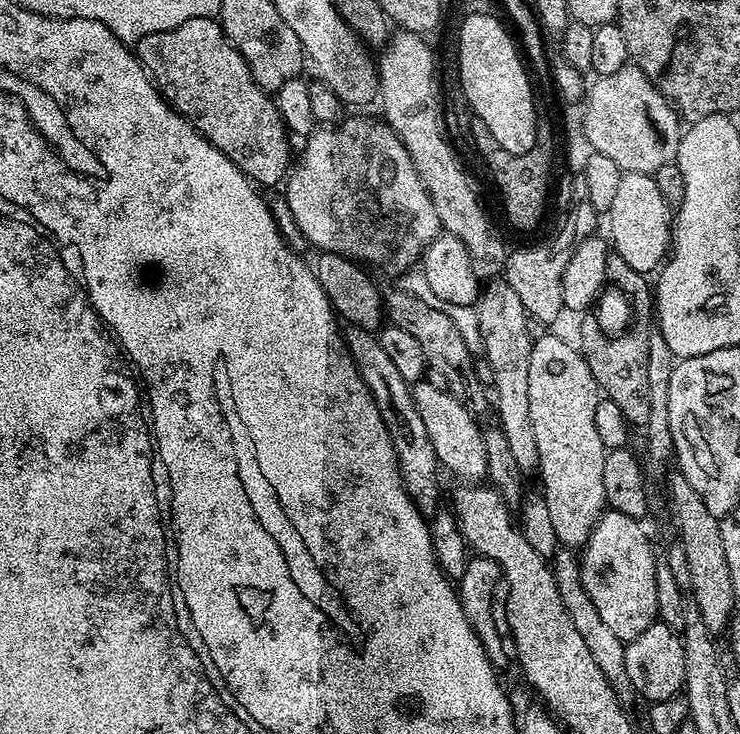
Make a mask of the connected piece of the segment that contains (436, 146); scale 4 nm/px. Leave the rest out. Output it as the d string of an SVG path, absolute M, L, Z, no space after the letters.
M396 30L389 35L387 43L383 45L380 53L384 53L381 54L380 60L378 56L378 100L384 103L383 119L398 134L402 146L406 146L410 158L434 202L434 210L440 219L441 229L447 235L458 237L466 246L473 261L480 262L487 256L501 255L500 257L503 257L506 247L504 248L503 242L496 237L496 232L492 229L492 224L488 221L483 206L480 205L480 192L476 189L471 174L464 169L459 154L452 149L452 144L448 141L448 128L444 125L444 104L440 101L440 88L436 85L436 60L432 57L431 46L424 40L427 39L423 35Z

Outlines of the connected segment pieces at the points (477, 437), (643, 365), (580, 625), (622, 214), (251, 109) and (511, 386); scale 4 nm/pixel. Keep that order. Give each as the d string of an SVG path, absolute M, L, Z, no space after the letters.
M421 382L411 385L414 406L418 410L422 422L426 422L426 434L434 446L434 454L441 465L444 464L464 482L480 482L487 477L486 442L484 428L476 425L477 417L459 398L451 392L436 390Z
M585 313L579 320L580 322L580 344L579 351L590 367L591 374L595 378L597 387L601 393L609 400L612 400L622 414L628 420L629 425L638 425L638 428L647 425L650 414L650 390L648 388L648 330L636 328L636 326L622 332L621 334L610 335L605 333L599 326L595 313Z
M572 550L557 551L550 567L554 582L558 586L558 594L562 598L562 606L566 606L566 614L570 614L570 622L574 622L574 630L582 634L582 642L586 642L590 654L594 657L594 662L598 662L598 668L602 670L602 674L606 674L610 686L616 691L616 696L620 701L628 702L628 699L634 696L634 689L626 674L625 641L620 640L618 634L613 634L610 626L606 626L606 622L602 622L602 617L598 615L594 602L590 602L590 594L586 594L586 586L582 586L577 553Z
M626 172L622 182L618 182L614 202L607 213L610 219L610 234L608 233L615 255L620 256L634 270L643 274L650 274L663 263L667 257L672 240L671 209L666 206L666 198L658 190L658 182L655 175L647 172Z
M190 18L174 30L146 34L136 41L134 51L168 105L222 150L253 184L279 185L287 177L290 133L278 114L275 99L258 87L248 63L226 38L219 19Z
M496 278L493 284L485 283L482 291L474 305L476 317L478 318L478 330L482 334L483 359L490 362L490 370L494 370L494 378L491 380L491 387L496 387L494 392L494 412L500 415L498 427L502 434L506 434L506 443L510 446L510 451L514 454L514 459L525 474L532 474L539 469L540 455L538 454L538 442L534 442L534 422L530 422L530 350L533 340L529 331L526 330L526 322L529 318L524 311L522 301L514 290L503 278Z

